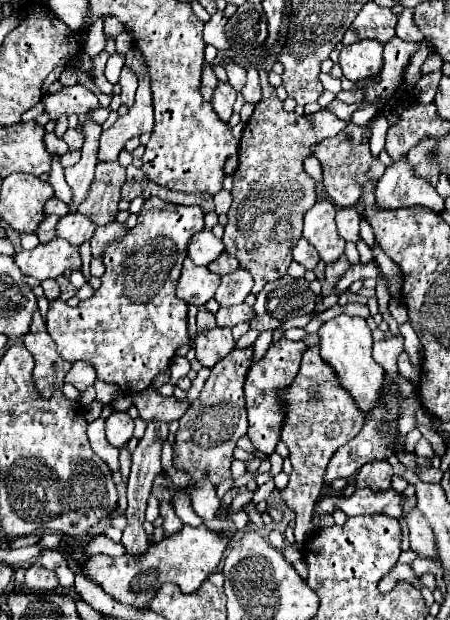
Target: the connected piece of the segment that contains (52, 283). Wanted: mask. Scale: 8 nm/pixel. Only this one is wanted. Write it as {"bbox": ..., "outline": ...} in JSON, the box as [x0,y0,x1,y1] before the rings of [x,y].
{"bbox":[41,279,61,301],"outline":[[[47,279],[47,281],[43,281],[43,283],[41,283],[41,287],[43,287],[45,297],[47,297],[49,301],[51,301],[51,299],[59,299],[61,289],[59,289],[59,285],[57,285],[57,281],[55,281],[55,279]]]}

